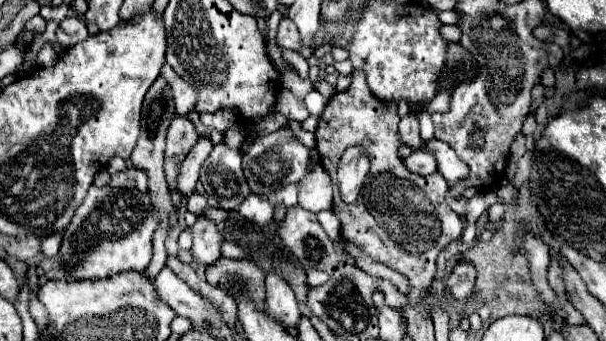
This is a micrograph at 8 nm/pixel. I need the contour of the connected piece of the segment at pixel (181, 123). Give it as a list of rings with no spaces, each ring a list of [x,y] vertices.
[[[175,115],[175,119],[167,129],[167,147],[165,147],[165,175],[171,187],[175,185],[175,177],[183,159],[187,157],[191,147],[195,147],[199,137],[201,133],[195,129],[189,117]]]

